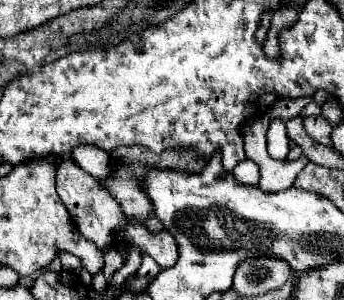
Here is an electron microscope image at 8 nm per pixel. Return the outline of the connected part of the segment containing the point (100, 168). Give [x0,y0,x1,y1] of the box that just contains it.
[71,146,111,180]

